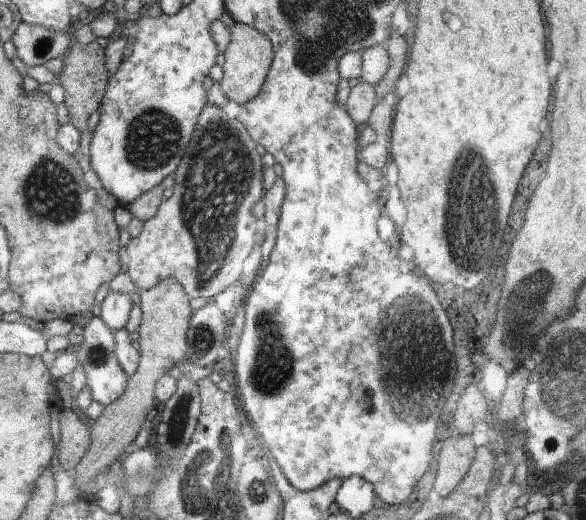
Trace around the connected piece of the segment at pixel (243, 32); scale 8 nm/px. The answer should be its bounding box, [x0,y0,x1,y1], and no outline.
[219,22,274,106]

